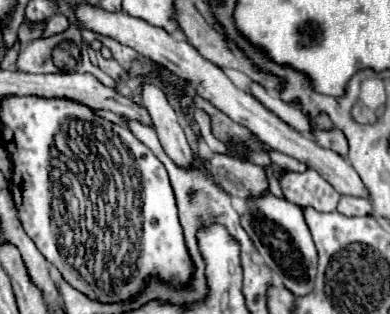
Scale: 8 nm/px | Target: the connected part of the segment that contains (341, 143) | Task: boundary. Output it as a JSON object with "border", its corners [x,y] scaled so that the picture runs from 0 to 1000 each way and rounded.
{"border":[[[805,401],[805,439],[826,471],[846,471],[846,478],[877,490],[877,497],[887,497],[887,484],[892,484],[892,452],[887,452],[882,427],[862,408],[846,414],[846,420],[826,420],[821,408]]]}

